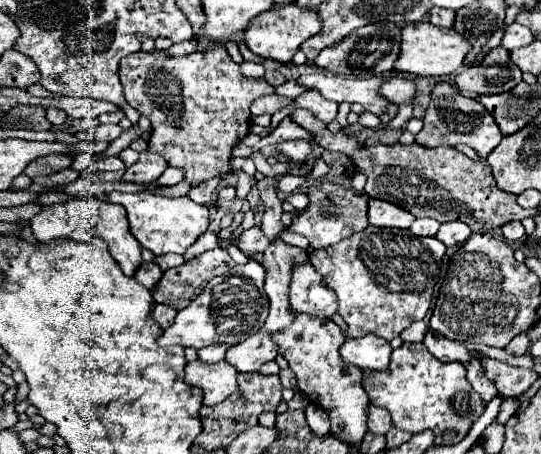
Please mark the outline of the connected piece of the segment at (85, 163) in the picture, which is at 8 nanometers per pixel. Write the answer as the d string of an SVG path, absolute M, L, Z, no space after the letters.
M86 152L79 153L74 157L71 168L78 172L81 172L87 169L91 163L96 162L100 155L101 154L95 154L95 161L94 161L94 155L91 155L90 153L86 153Z

